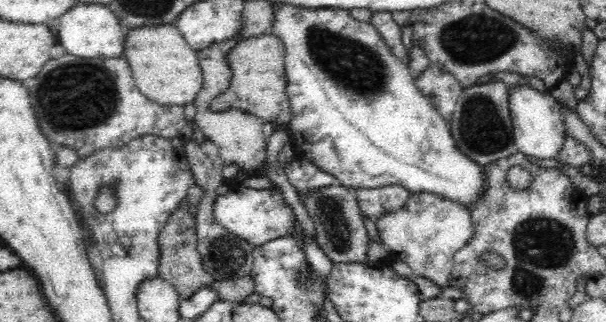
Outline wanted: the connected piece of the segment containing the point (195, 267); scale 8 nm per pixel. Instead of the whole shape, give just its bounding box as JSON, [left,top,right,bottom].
[158,200,213,299]

